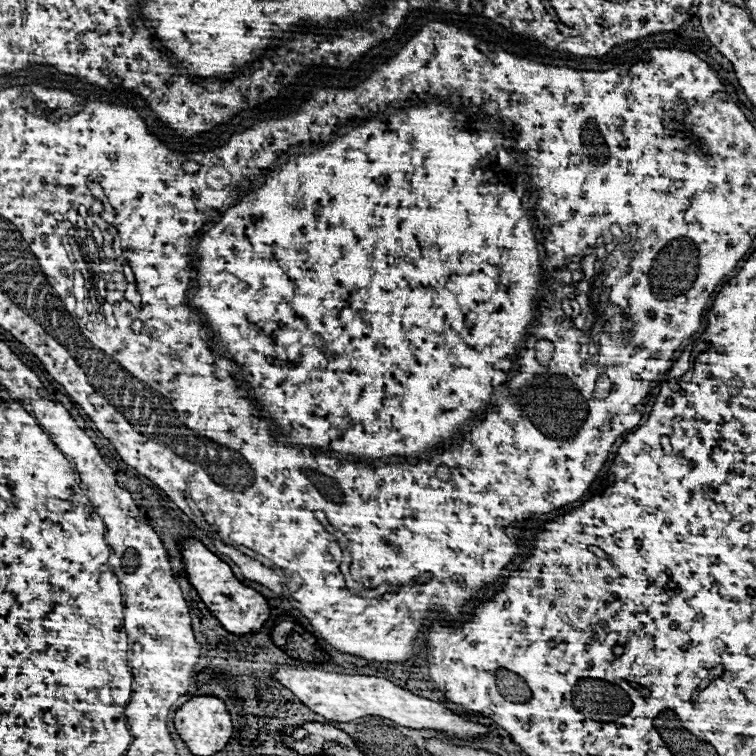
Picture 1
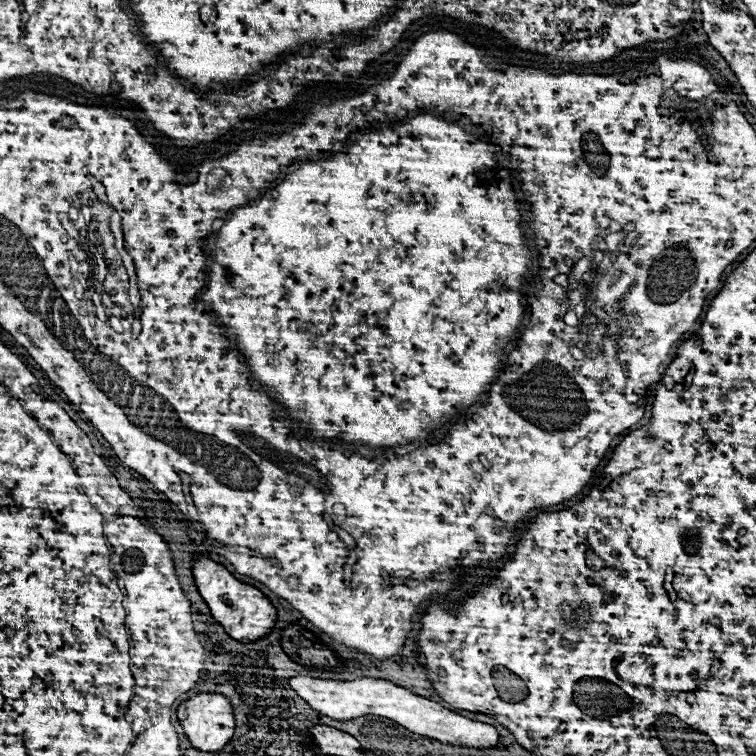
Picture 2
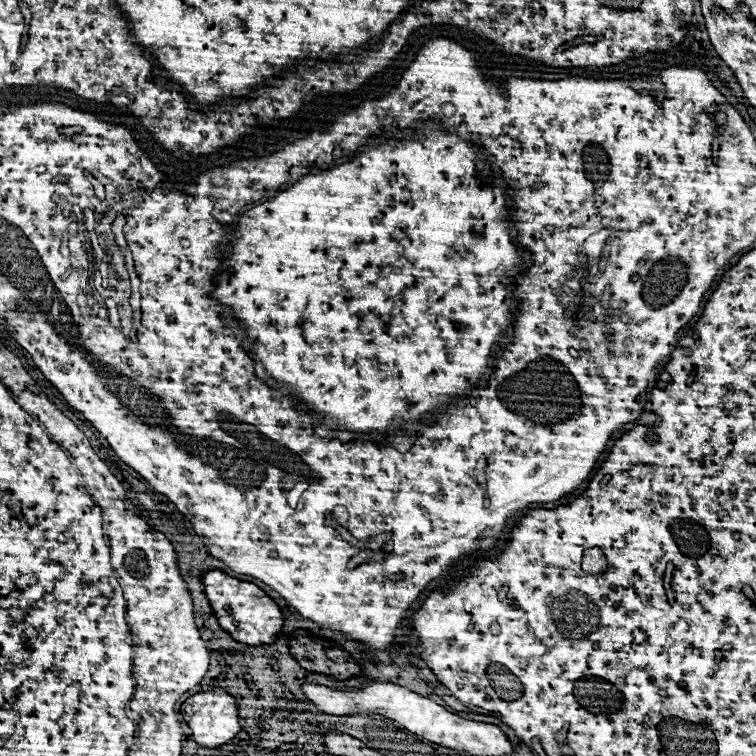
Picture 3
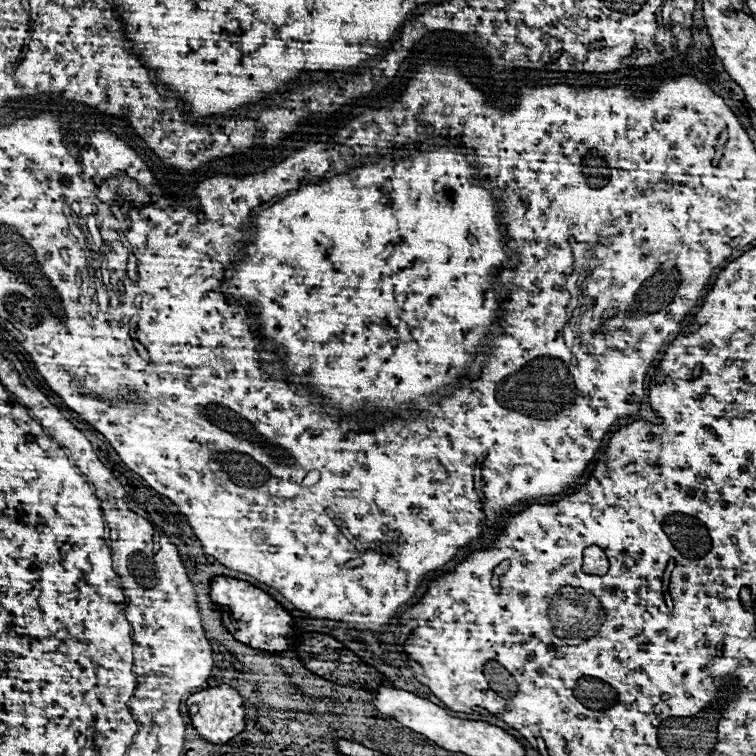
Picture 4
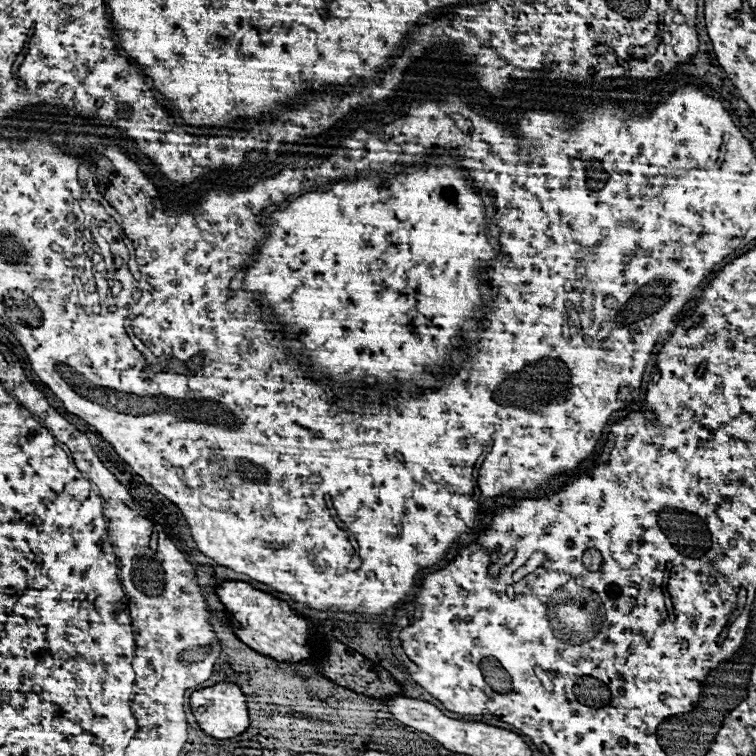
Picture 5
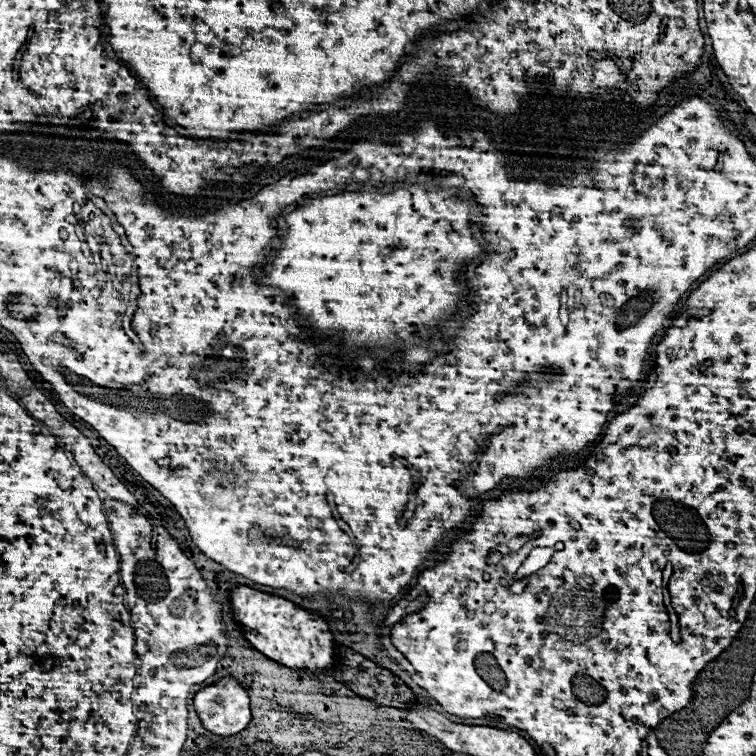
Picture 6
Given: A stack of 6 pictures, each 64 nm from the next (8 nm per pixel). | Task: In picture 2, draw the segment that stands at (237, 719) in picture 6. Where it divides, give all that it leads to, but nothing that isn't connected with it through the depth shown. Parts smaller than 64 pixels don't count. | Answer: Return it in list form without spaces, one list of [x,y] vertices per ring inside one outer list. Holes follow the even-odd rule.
[[[198,694],[186,702],[182,702],[176,710],[178,722],[184,728],[190,744],[200,752],[216,752],[222,750],[234,736],[234,714],[228,698],[222,694]]]

